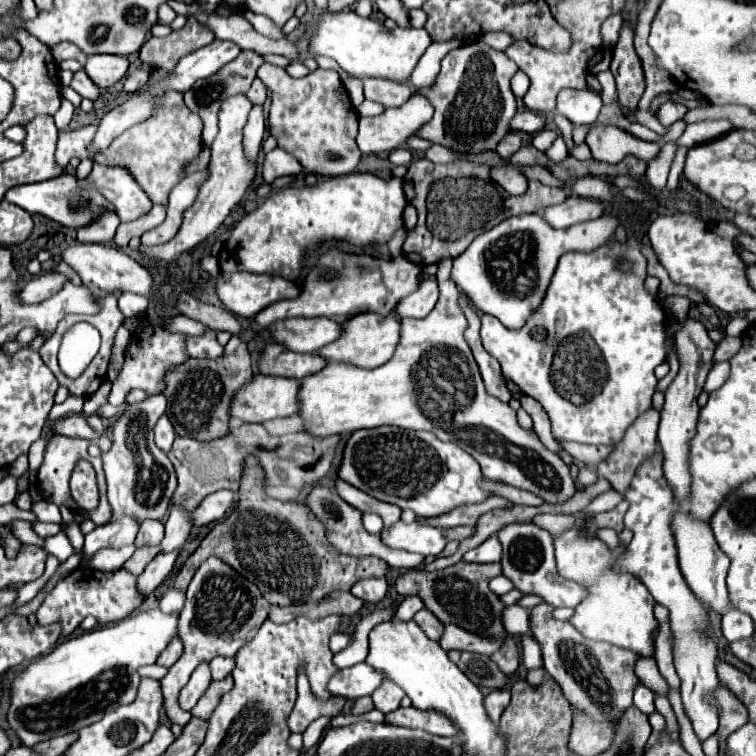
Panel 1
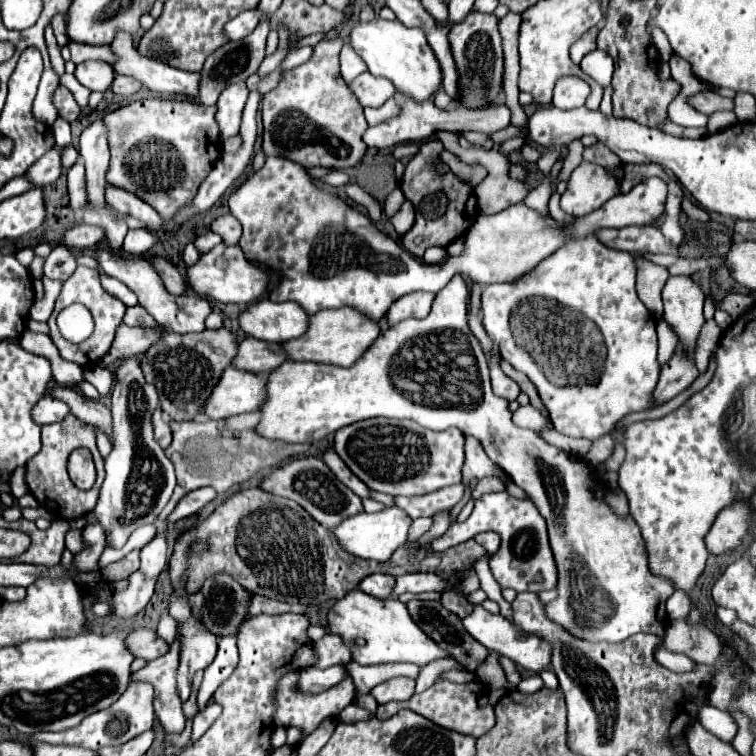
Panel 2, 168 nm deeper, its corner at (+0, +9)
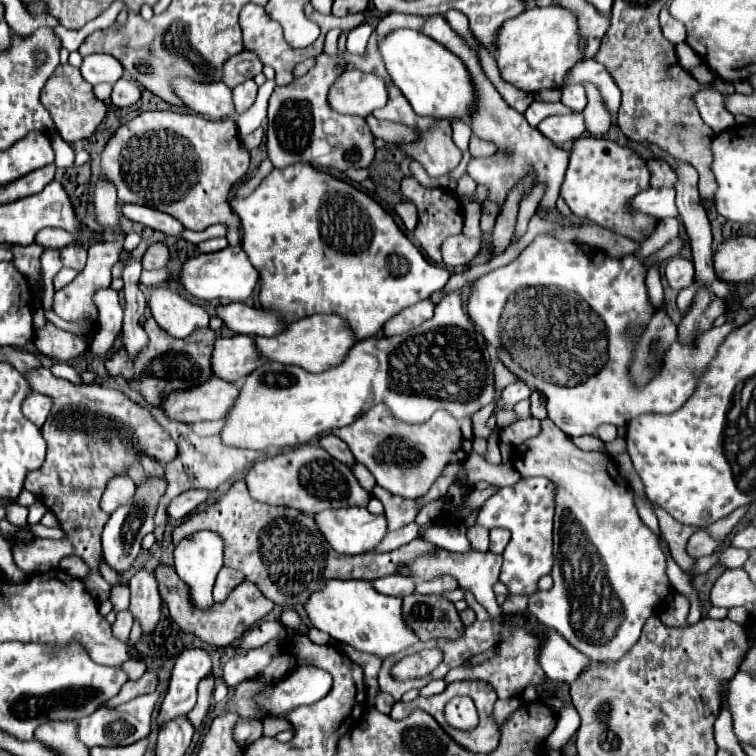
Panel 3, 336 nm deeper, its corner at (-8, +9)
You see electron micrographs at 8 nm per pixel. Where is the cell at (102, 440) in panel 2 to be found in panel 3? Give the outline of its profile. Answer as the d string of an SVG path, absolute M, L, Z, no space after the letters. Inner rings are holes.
M115 476L109 484L107 490L101 498L101 508L105 512L113 512L119 506L123 506L125 502L129 502L129 498L133 498L133 490L135 490L135 482L127 476Z

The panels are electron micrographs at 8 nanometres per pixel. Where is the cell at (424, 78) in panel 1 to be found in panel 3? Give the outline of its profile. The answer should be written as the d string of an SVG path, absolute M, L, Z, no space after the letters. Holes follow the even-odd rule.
M452 120L451 126L454 143L462 152L467 151L472 134L470 126L461 120Z

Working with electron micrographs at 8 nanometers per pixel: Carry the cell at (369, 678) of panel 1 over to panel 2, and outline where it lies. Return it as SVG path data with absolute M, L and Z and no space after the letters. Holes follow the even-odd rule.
M339 664L339 666L329 666L325 670L321 668L307 668L301 672L301 680L299 680L299 686L303 692L313 692L313 694L319 694L319 692L325 692L329 690L331 686L337 686L339 682L343 682L345 678L349 678L349 668Z

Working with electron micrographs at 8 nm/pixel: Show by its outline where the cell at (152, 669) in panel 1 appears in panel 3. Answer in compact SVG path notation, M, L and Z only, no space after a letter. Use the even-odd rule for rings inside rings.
M139 660L137 662L123 662L119 668L125 670L129 680L137 680L137 678L141 678L141 674L145 674L145 664Z

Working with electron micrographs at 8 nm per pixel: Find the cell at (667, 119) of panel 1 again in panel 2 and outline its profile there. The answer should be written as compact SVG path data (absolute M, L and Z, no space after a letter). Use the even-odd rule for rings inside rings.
M705 90L705 92L697 92L693 96L687 98L689 106L693 106L695 110L703 112L703 114L713 114L715 110L733 110L733 100L729 98L721 98L719 94L715 94L713 90Z

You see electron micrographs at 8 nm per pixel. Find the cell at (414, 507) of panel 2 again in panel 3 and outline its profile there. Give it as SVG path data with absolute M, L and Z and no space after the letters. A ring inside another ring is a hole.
M381 486L373 488L373 496L377 496L383 502L383 506L385 506L385 518L387 518L389 530L399 530L405 524L409 524L409 522L415 520L417 508L415 508L413 500L401 498L397 494L389 494Z

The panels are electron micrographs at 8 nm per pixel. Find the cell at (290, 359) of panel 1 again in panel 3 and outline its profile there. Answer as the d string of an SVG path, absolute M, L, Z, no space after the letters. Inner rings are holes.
M231 336L217 338L213 344L213 376L221 380L229 380L231 384L241 382L247 374L251 374L257 366L267 360L257 354L251 336Z

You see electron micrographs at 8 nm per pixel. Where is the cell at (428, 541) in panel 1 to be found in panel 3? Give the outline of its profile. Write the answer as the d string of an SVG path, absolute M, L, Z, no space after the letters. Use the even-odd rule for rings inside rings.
M367 508L321 510L313 514L323 538L339 554L371 552L385 536L385 516L375 516Z

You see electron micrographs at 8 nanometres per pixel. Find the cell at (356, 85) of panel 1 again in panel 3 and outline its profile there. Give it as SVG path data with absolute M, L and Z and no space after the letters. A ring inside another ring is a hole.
M363 22L357 28L353 28L347 34L347 50L351 54L365 54L365 48L367 48L367 42L369 42L371 32L373 32L373 28L367 22Z

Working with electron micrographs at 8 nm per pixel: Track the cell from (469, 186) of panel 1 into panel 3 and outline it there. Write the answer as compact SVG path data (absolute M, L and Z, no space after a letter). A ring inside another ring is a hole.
M403 178L401 180L401 192L407 200L411 200L417 210L419 210L419 222L417 222L417 228L415 228L415 240L417 244L425 250L425 254L441 264L441 242L453 234L461 234L461 228L463 228L463 214L461 214L461 204L459 200L451 194L451 190L447 188L425 188L421 186L415 178Z

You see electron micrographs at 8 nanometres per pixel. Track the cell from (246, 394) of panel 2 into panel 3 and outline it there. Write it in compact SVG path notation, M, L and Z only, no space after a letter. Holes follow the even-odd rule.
M209 378L193 390L177 390L161 402L161 410L173 422L201 422L201 420L221 420L237 398L237 386L219 378Z

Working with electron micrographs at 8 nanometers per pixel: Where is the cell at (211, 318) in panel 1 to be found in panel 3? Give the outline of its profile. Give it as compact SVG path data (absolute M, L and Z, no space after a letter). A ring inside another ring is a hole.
M151 242L143 254L143 268L145 270L157 270L157 268L163 268L169 260L169 250L163 242Z

